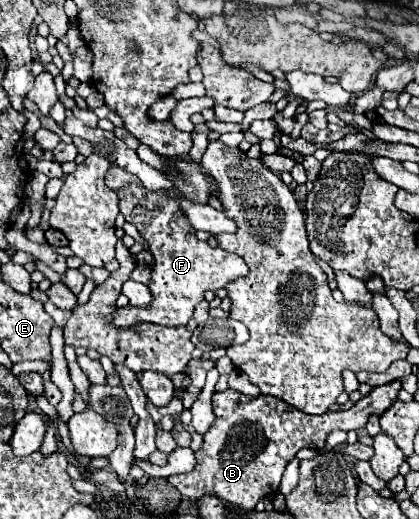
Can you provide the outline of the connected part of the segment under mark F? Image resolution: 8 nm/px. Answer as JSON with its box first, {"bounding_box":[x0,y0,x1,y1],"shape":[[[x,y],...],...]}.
{"bounding_box":[106,164,246,328],"shape":[[[116,164],[106,174],[108,186],[116,186],[114,190],[120,196],[120,212],[126,222],[134,224],[138,232],[150,242],[150,252],[154,254],[152,282],[148,284],[152,292],[152,304],[148,308],[118,308],[114,314],[114,326],[128,328],[138,322],[154,322],[162,326],[186,326],[192,318],[194,306],[204,298],[206,290],[224,288],[226,282],[246,276],[246,262],[232,252],[222,248],[212,248],[206,242],[198,240],[192,224],[180,212],[176,198],[166,192],[148,192],[142,182]]]}

